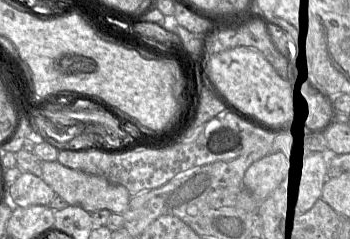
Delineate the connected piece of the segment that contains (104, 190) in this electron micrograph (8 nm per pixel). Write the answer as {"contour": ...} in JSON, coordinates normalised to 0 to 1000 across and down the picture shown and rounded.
{"contour":[[[163,669],[123,674],[120,745],[197,858],[231,862],[249,887],[306,874],[320,891],[349,895],[363,874],[377,824],[366,791],[346,770],[320,766],[294,736],[197,703]]]}

